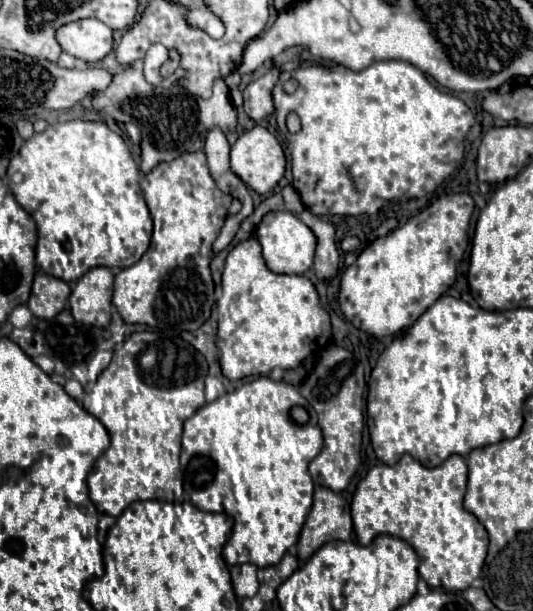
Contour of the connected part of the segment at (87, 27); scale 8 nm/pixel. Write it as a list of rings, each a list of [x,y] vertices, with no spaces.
[[[86,18],[80,22],[70,22],[56,32],[56,38],[64,52],[84,60],[100,62],[112,50],[112,30],[100,20]]]

